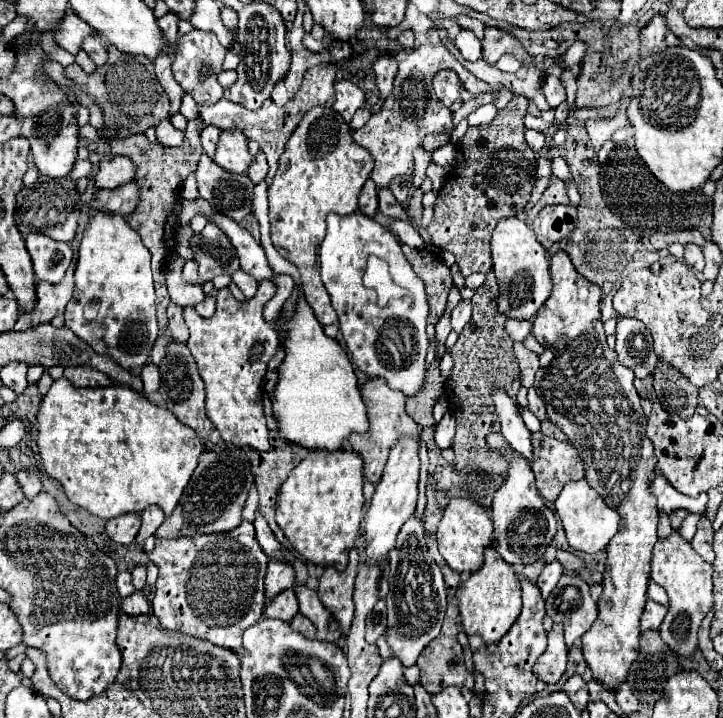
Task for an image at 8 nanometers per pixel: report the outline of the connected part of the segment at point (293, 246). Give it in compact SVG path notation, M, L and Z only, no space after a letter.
M314 107L302 117L288 139L274 181L268 187L272 245L284 259L300 269L302 291L322 325L338 321L324 283L320 281L318 267L318 247L326 233L326 215L350 215L358 209L358 195L372 167L374 161L370 153L352 141L346 121L328 107Z

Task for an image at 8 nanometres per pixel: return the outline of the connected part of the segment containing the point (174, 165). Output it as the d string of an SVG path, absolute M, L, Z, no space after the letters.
M200 117L188 121L188 129L184 135L184 143L180 147L164 147L160 143L150 143L146 135L132 135L128 139L112 139L110 147L112 153L128 157L136 165L136 177L140 189L140 201L134 209L134 213L126 219L128 225L140 235L146 249L152 253L152 269L154 269L154 283L156 283L156 297L158 297L158 327L160 331L166 331L168 319L166 319L166 305L170 303L170 295L166 289L166 263L174 251L174 229L178 227L178 219L174 215L174 209L178 205L178 189L186 181L190 173L196 171L198 159L202 155L200 145L200 131L204 129L204 123Z

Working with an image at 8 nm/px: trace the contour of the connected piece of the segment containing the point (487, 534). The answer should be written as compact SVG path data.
M452 499L436 531L436 541L440 555L446 559L448 567L458 573L474 573L484 565L484 551L492 541L492 519L490 515L470 499Z

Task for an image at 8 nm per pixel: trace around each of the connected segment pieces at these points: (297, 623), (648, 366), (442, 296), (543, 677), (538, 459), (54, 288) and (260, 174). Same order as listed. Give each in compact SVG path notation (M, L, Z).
M300 613L292 619L292 623L290 623L290 625L292 625L292 629L294 629L294 631L298 631L300 635L304 635L306 639L312 639L312 637L316 635L316 627L308 621L308 617L302 617Z
M620 317L616 327L616 353L618 361L632 369L638 379L644 379L650 375L656 367L656 353L652 349L652 335L640 321Z
M402 245L402 249L404 249L404 255L408 257L408 261L412 263L416 275L426 283L426 297L428 297L428 305L430 305L428 323L436 325L438 319L444 315L448 293L452 287L450 269L430 249L410 249L406 245Z
M554 625L548 631L546 651L538 657L538 661L532 667L534 675L544 683L558 683L566 671L566 655L568 655L568 649L564 645L562 627Z
M532 433L536 487L546 501L556 501L562 487L584 477L584 463L568 441L556 441L542 433Z
M76 255L72 259L72 265L66 273L66 277L60 281L60 283L46 283L46 281L40 281L38 287L36 287L36 295L38 295L38 301L36 301L36 307L32 313L20 313L16 325L14 325L14 331L26 331L26 329L34 329L36 325L42 325L42 323L50 323L56 315L62 315L64 309L66 309L66 303L70 301L72 297L72 289L74 289L74 267L76 267Z
M260 151L256 157L254 157L254 161L252 161L252 165L248 167L248 177L252 179L252 183L260 183L264 177L266 177L266 173L268 173L268 165L266 165L266 157L264 157L264 153Z

